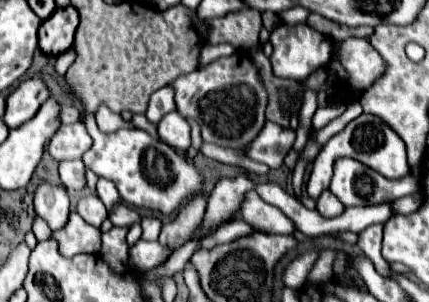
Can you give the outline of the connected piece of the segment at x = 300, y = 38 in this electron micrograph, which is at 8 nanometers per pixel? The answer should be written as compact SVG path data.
M280 23L272 31L270 41L274 45L274 53L270 57L270 63L272 63L274 75L278 75L278 77L304 81L312 71L316 71L318 67L324 67L324 65L328 65L332 61L332 53L334 53L332 39L328 39L326 35L310 29L306 23L300 23L300 25Z

